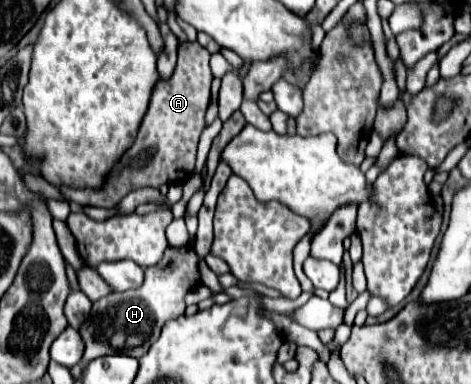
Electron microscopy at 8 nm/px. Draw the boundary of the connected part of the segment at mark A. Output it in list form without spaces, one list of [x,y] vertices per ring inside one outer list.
[[[178,41],[178,63],[168,79],[158,79],[152,91],[150,107],[140,125],[134,145],[122,155],[114,171],[110,171],[104,189],[70,189],[60,187],[66,199],[80,205],[94,207],[116,207],[130,191],[142,187],[160,187],[170,183],[186,181],[196,163],[196,145],[200,133],[206,127],[204,115],[210,103],[212,71],[208,65],[210,53],[192,41]]]

